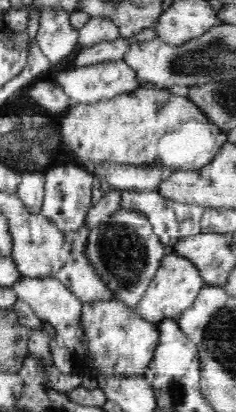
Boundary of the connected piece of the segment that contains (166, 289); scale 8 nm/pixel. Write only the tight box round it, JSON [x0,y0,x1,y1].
[137,251,206,322]

